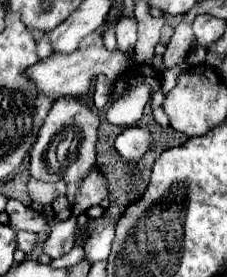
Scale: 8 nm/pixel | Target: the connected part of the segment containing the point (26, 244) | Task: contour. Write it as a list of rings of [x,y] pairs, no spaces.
[[[18,231],[16,237],[18,237],[18,241],[16,241],[18,249],[22,249],[28,255],[32,251],[32,247],[36,245],[36,235],[30,233],[30,231]]]

